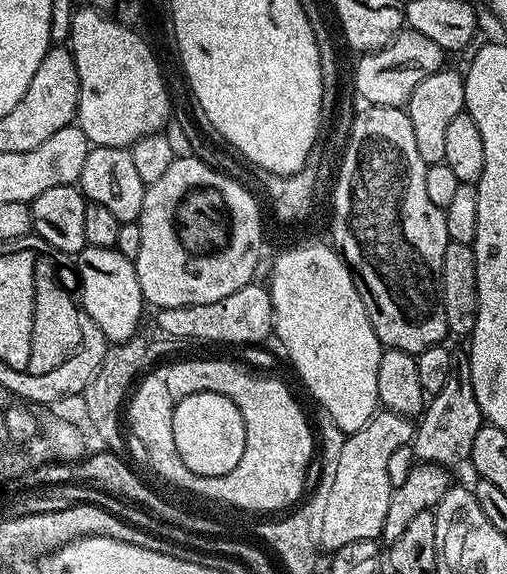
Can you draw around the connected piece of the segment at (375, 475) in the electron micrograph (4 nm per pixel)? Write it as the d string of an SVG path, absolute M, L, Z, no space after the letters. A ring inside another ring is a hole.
M382 409L372 420L354 434L348 435L342 451L336 454L332 467L337 469L333 490L329 490L329 506L325 506L325 526L317 526L317 538L325 552L332 552L361 539L375 540L381 536L387 508L391 505L394 487L387 476L387 464L395 448L403 448L414 441L415 426L406 415L392 414Z

